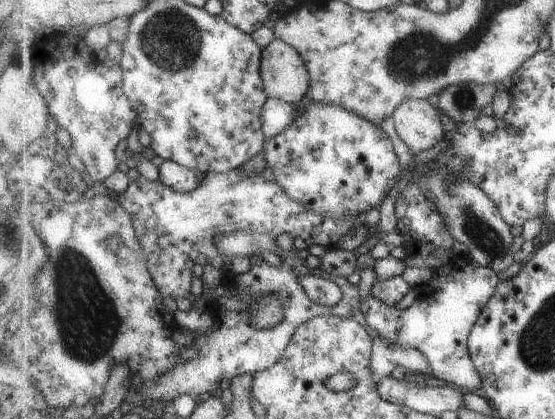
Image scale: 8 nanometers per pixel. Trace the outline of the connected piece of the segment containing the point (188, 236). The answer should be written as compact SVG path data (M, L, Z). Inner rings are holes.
M234 168L230 172L210 172L200 184L200 188L192 192L173 191L159 179L148 180L139 176L131 181L128 189L118 195L122 208L132 218L134 232L148 256L150 276L160 290L160 294L171 297L192 299L192 280L194 266L207 263L227 271L231 258L222 256L216 250L214 238L222 232L232 232L238 228L270 232L275 236L285 232L293 239L301 237L308 247L321 245L326 250L335 248L338 240L357 226L365 224L358 214L354 218L336 218L332 214L322 214L306 208L302 202L292 200L284 186L278 180L264 180L262 172L251 175L248 170L240 172Z

